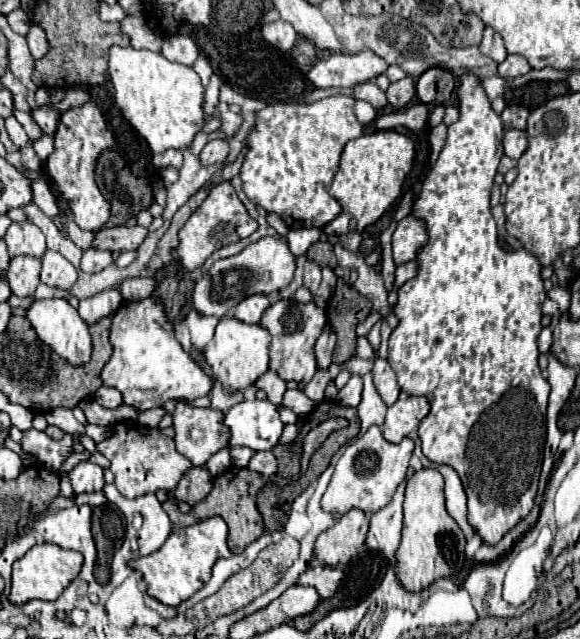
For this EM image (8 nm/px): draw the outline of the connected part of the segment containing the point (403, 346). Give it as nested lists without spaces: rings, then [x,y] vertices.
[[[464,71],[458,77],[458,87],[456,87],[458,99],[460,99],[460,117],[456,123],[452,123],[448,127],[448,137],[446,137],[446,145],[434,165],[434,169],[428,173],[426,181],[422,183],[422,191],[418,195],[418,199],[414,201],[414,209],[412,215],[420,221],[426,223],[426,231],[428,231],[428,241],[424,247],[420,247],[420,251],[416,253],[416,263],[418,263],[418,273],[414,279],[406,281],[400,289],[398,289],[398,303],[394,305],[394,315],[398,317],[398,327],[392,331],[390,341],[388,341],[388,363],[390,367],[396,371],[398,375],[398,385],[402,389],[402,393],[406,393],[408,397],[416,397],[422,395],[430,401],[430,413],[420,421],[418,427],[418,437],[422,441],[422,453],[438,465],[448,465],[452,467],[458,477],[462,479],[466,497],[468,497],[468,523],[474,527],[474,531],[482,537],[484,543],[488,545],[496,545],[512,527],[516,527],[532,509],[534,505],[534,495],[538,489],[538,477],[540,477],[540,469],[542,469],[542,457],[544,457],[544,443],[546,443],[546,405],[548,405],[548,393],[550,393],[550,385],[548,381],[540,375],[540,367],[538,367],[538,347],[536,347],[536,339],[538,333],[542,331],[540,319],[542,319],[542,303],[546,299],[546,291],[544,291],[544,279],[542,279],[542,263],[540,259],[526,251],[526,249],[516,249],[516,257],[508,251],[504,251],[498,245],[498,237],[496,237],[496,221],[492,217],[490,211],[490,191],[494,185],[494,175],[498,169],[498,163],[502,159],[502,139],[504,139],[504,125],[498,113],[494,113],[494,109],[490,107],[490,99],[486,97],[486,91],[482,89],[480,79],[470,73]]]

